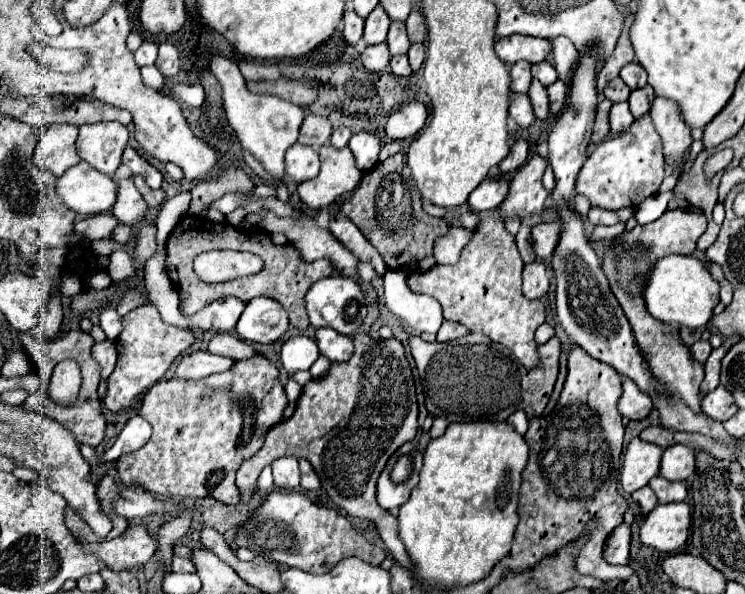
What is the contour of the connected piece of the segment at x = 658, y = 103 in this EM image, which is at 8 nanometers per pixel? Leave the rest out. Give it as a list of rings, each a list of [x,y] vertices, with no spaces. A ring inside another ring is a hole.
[[[655,98],[653,106],[649,110],[649,116],[653,120],[657,134],[663,140],[665,162],[683,164],[683,156],[689,150],[693,138],[691,138],[687,124],[683,124],[683,120],[679,120],[679,108],[675,108],[675,104],[671,104],[671,100]]]

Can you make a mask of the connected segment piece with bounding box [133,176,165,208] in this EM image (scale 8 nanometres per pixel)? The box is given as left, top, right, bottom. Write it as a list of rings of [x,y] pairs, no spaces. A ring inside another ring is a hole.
[[[133,176],[133,182],[135,182],[137,190],[141,192],[141,196],[145,198],[145,202],[147,202],[149,208],[159,208],[161,206],[161,202],[165,200],[165,192],[161,188],[159,190],[151,190],[141,176]]]

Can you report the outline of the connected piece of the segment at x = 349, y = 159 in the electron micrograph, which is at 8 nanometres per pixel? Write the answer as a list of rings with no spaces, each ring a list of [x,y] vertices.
[[[325,144],[319,150],[321,172],[297,188],[299,198],[313,210],[321,210],[333,204],[341,194],[355,190],[361,180],[361,172],[355,166],[355,158],[349,148],[333,148]]]

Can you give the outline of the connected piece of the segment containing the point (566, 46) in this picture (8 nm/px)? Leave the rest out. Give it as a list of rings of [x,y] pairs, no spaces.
[[[565,36],[551,38],[551,46],[553,46],[555,70],[557,70],[559,78],[567,82],[571,78],[571,68],[575,68],[575,60],[579,60],[579,52],[571,44],[571,40],[565,38]]]

